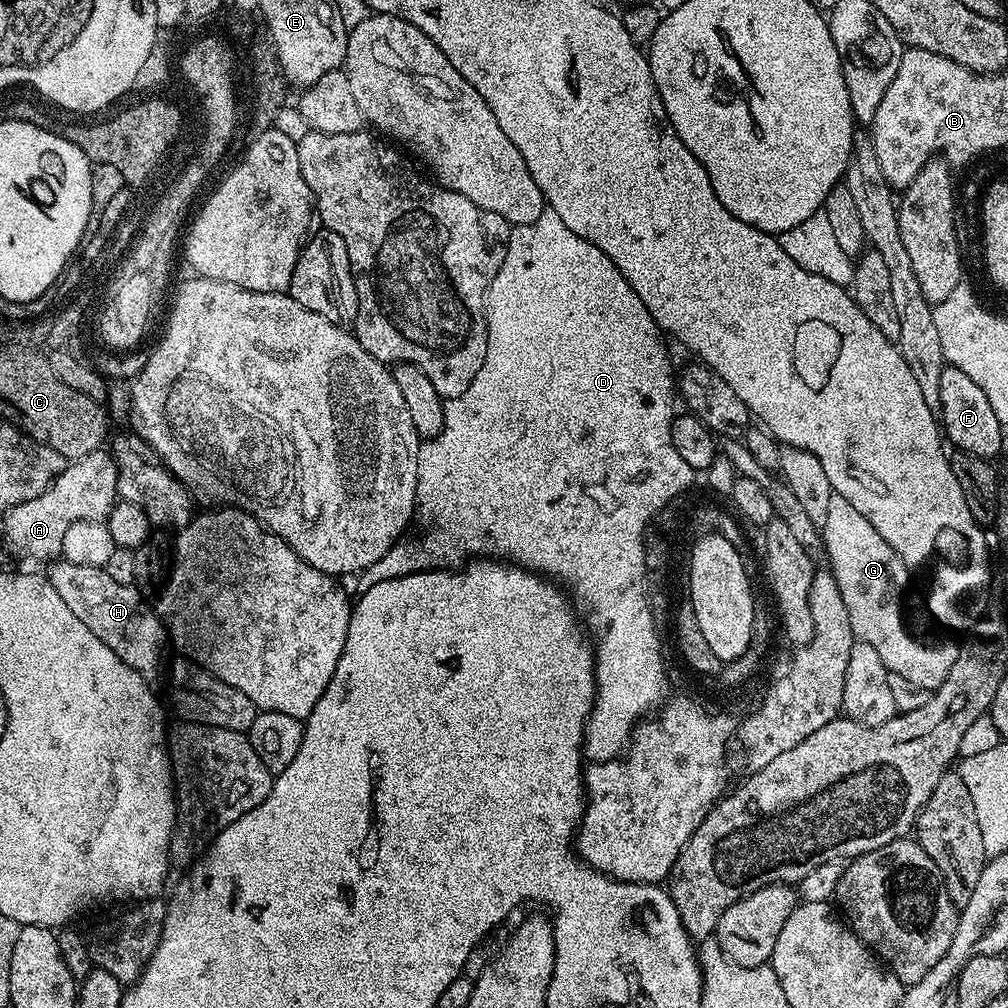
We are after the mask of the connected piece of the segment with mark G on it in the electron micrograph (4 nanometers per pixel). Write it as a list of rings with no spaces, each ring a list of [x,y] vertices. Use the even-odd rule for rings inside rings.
[[[833,495],[830,498],[832,508],[828,507],[826,513],[826,522],[822,526],[822,548],[826,553],[828,551],[827,563],[830,565],[830,571],[838,582],[838,590],[842,590],[842,602],[846,602],[846,610],[850,614],[852,623],[852,634],[857,641],[864,641],[874,646],[878,652],[879,658],[882,658],[884,667],[886,667],[893,677],[901,676],[908,684],[913,684],[916,688],[928,688],[935,690],[939,688],[940,683],[950,674],[950,670],[956,661],[958,651],[957,645],[951,644],[948,640],[939,640],[936,636],[931,636],[920,624],[912,621],[912,616],[908,613],[908,576],[910,569],[898,558],[896,551],[846,502],[846,498]]]

